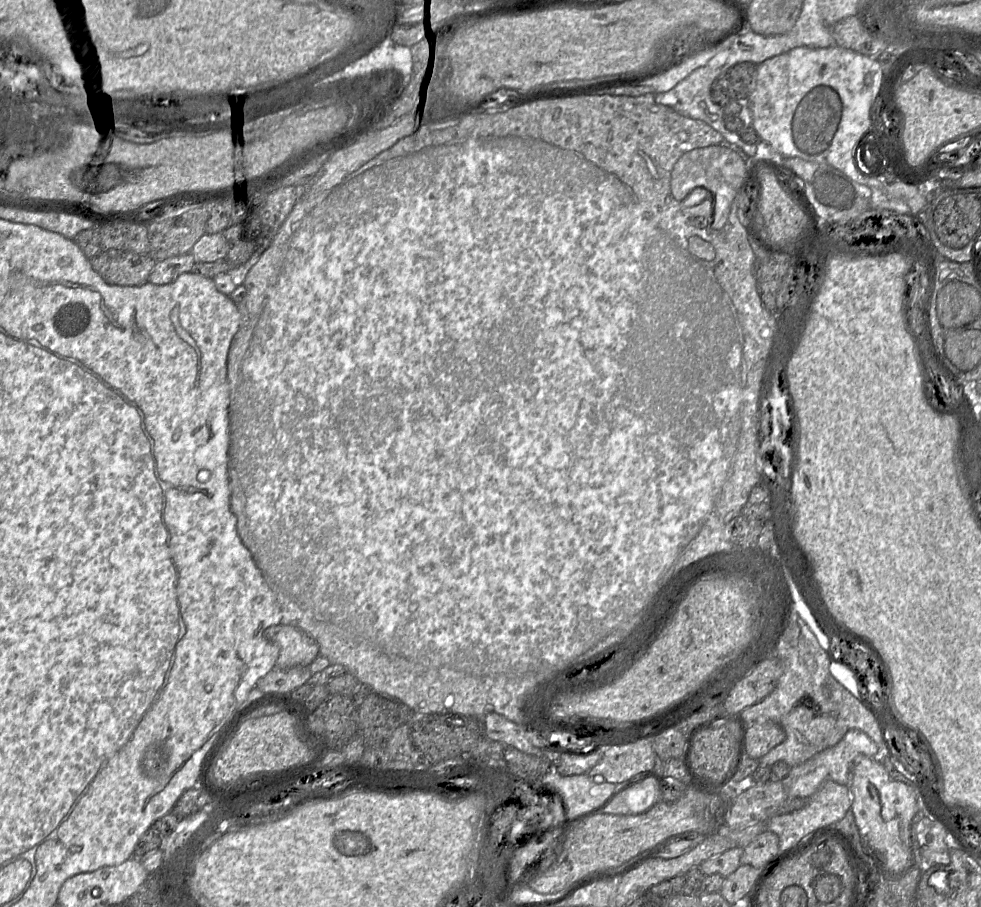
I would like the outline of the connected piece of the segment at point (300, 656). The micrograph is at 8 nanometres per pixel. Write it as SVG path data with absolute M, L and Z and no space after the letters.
M274 625L264 631L264 636L278 649L276 666L289 669L309 666L319 655L318 644L301 630L289 625Z

